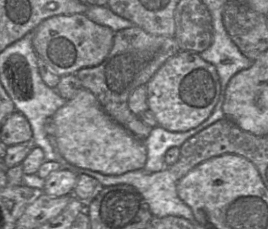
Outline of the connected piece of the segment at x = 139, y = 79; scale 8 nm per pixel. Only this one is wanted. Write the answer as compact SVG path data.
M134 25L114 33L113 46L100 64L82 68L75 74L81 86L94 94L103 110L116 123L144 142L152 127L143 123L140 116L131 112L128 98L137 87L147 84L163 63L179 51L175 37L152 35Z

